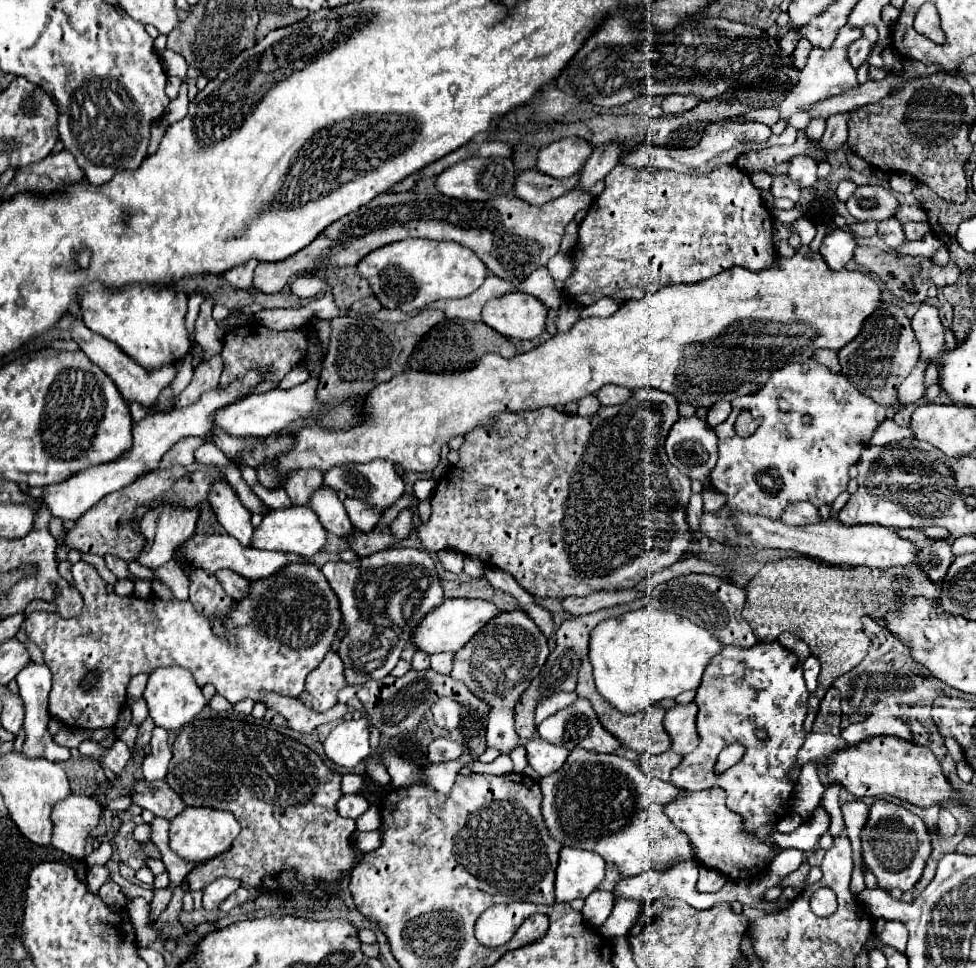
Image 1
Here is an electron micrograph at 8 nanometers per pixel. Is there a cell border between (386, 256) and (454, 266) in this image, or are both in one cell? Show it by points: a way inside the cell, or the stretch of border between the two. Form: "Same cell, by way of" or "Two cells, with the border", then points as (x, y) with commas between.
Same cell, by way of (420, 266)

